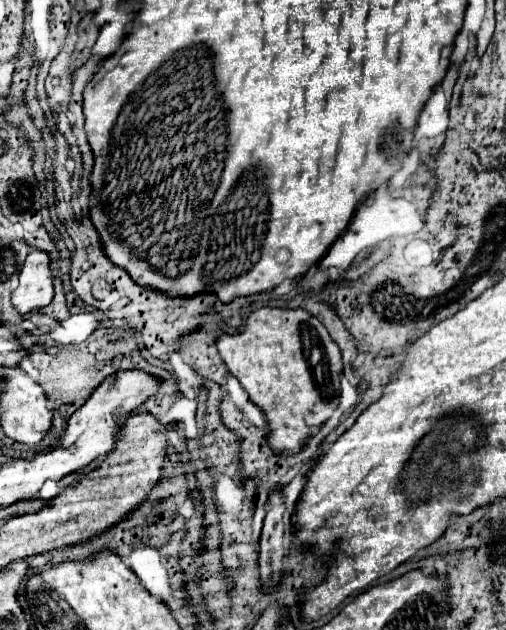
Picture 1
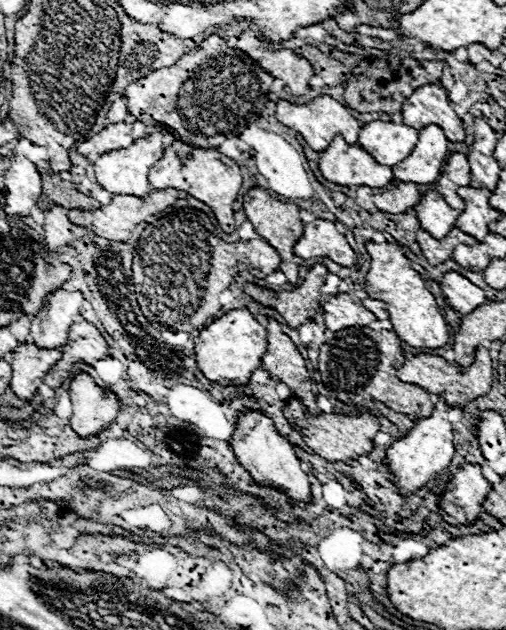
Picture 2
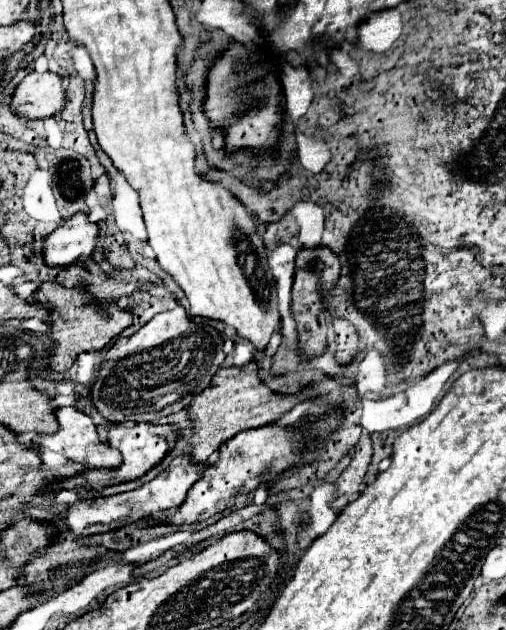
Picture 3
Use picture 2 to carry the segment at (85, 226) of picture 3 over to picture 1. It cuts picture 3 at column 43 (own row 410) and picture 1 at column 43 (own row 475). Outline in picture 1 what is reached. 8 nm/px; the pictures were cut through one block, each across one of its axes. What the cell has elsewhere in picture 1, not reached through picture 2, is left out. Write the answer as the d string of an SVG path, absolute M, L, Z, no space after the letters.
M36 250L26 256L20 272L20 284L12 292L12 304L18 312L26 314L36 308L44 308L54 298L50 256L44 250Z

